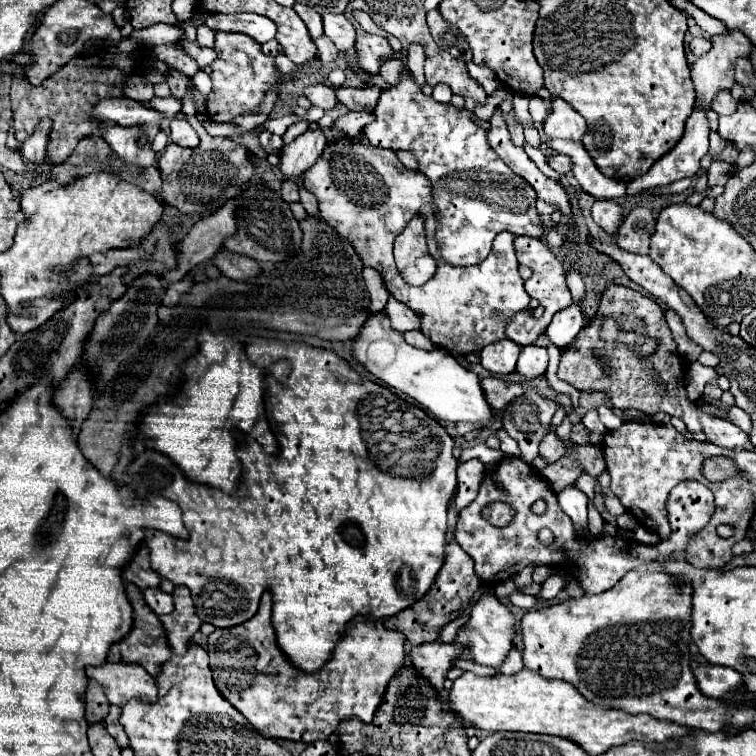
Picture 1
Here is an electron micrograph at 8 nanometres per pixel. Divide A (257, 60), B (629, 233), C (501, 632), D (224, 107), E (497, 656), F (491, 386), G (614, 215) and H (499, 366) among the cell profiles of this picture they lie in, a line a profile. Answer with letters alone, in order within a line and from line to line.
A D
B
C E
F
G
H

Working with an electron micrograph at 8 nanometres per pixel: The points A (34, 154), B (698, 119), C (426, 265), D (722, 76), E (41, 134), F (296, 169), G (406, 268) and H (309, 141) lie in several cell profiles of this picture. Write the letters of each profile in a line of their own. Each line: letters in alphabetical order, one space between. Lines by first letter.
A E
B
C G
D
F H

